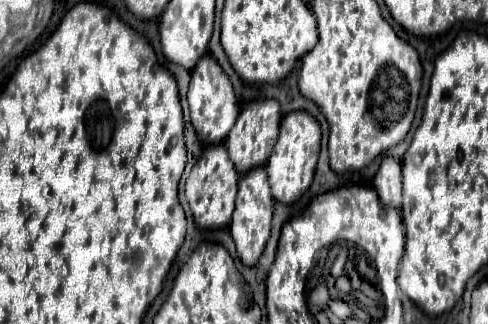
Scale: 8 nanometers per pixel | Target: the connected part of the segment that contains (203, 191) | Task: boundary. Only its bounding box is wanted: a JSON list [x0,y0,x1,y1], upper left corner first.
[186,144,238,228]

